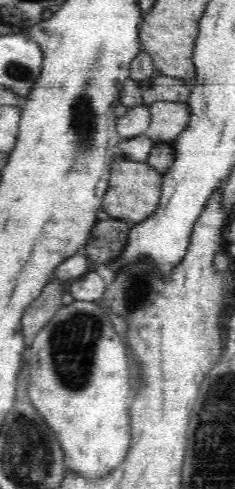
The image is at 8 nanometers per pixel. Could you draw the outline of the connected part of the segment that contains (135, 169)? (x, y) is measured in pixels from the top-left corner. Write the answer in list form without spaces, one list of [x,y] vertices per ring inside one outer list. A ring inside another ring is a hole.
[[[117,154],[111,165],[110,182],[102,198],[101,210],[105,211],[110,219],[132,224],[145,222],[156,213],[160,204],[162,178],[163,176],[147,163],[136,163]]]

